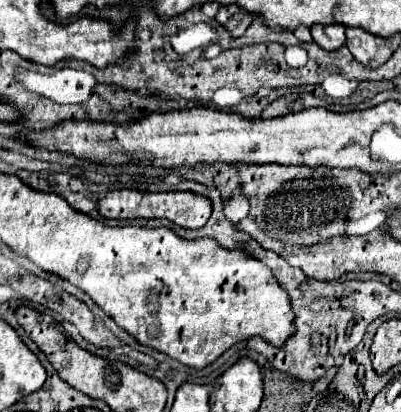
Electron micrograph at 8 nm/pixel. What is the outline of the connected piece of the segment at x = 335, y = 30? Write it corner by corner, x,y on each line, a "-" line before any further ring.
313,25
311,35
313,35
313,41
327,51
337,51
345,45
343,25

